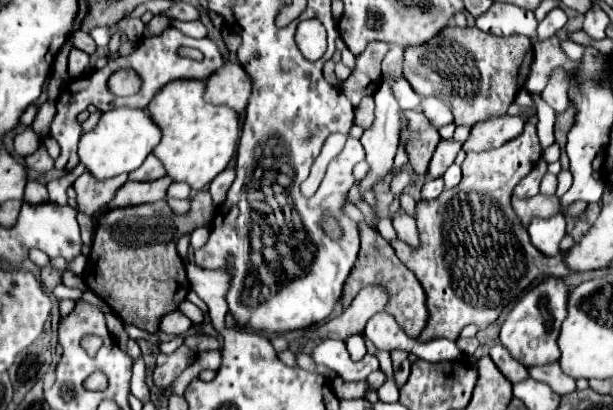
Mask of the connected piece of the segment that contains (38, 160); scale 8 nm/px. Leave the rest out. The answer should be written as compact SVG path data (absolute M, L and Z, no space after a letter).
M40 138L40 148L38 148L38 152L26 158L26 166L32 168L32 170L38 170L38 172L48 172L48 170L54 168L54 160L52 160L52 158L48 156L48 152L46 152L44 138Z

